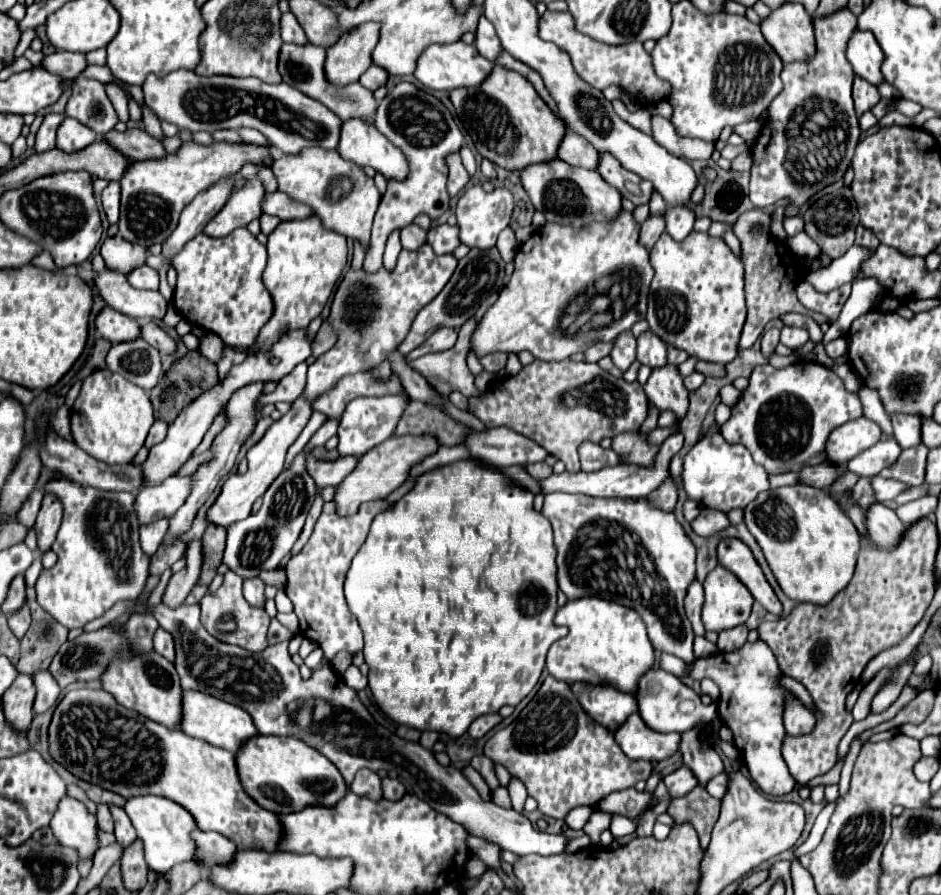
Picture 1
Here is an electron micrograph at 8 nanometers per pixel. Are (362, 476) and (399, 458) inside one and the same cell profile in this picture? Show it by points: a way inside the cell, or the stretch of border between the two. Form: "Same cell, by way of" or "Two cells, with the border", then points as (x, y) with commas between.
Same cell, by way of (379, 465)

